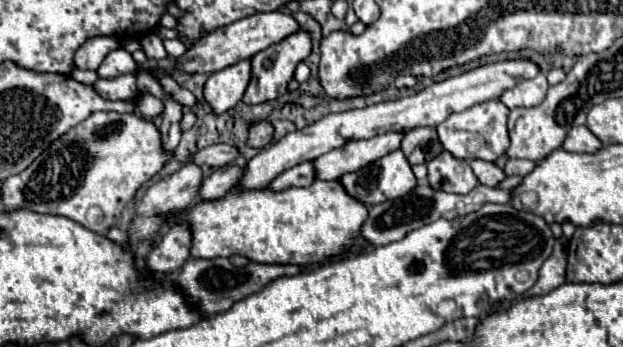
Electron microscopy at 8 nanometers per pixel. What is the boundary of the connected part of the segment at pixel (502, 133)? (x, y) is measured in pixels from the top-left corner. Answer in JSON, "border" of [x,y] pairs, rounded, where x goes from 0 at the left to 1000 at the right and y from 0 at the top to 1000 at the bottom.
{"border":[[[801,285],[759,303],[740,326],[724,326],[701,366],[705,406],[717,435],[724,435],[737,458],[795,464],[807,447],[807,429],[814,429],[814,337],[817,337],[817,314]]]}

